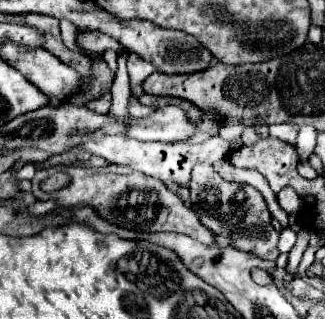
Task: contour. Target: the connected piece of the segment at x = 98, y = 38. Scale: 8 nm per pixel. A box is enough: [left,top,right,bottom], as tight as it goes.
[77,30,123,54]

